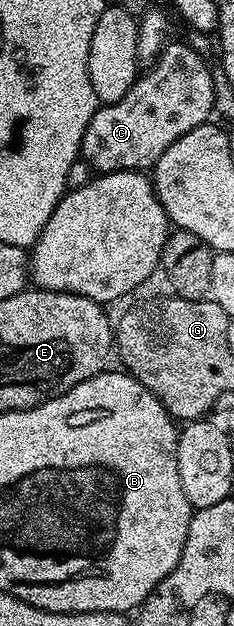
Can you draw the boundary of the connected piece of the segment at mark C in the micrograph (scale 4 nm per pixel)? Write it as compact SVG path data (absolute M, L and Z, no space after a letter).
M170 41L164 53L150 65L123 96L123 100L98 105L81 141L80 157L97 174L124 170L152 171L153 165L191 128L210 121L217 86L205 58L185 42Z

